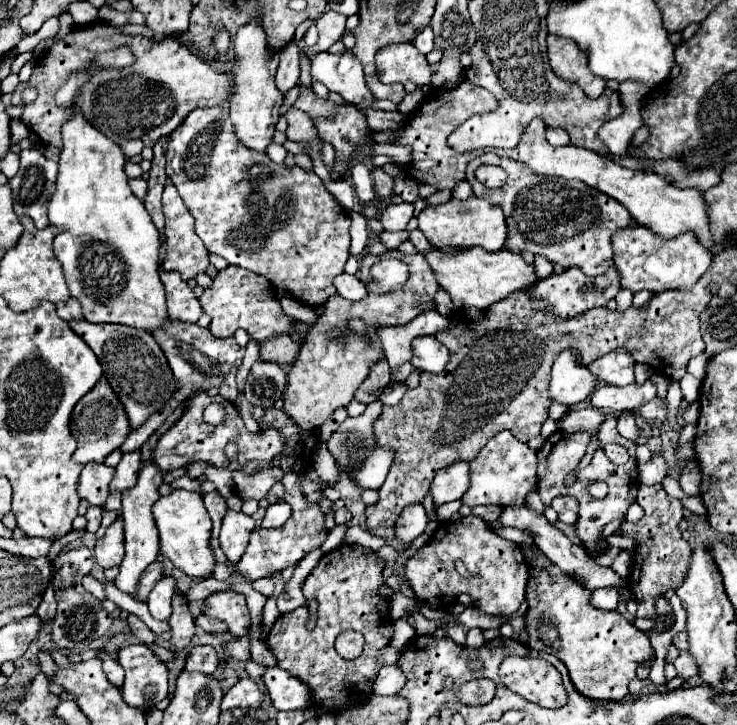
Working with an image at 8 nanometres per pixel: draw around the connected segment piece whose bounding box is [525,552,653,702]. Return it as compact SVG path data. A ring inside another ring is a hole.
M541 552L529 562L529 582L527 582L527 602L529 610L525 614L525 630L529 632L529 646L539 652L555 654L569 670L573 686L585 698L593 702L619 702L627 694L629 682L635 678L635 670L641 662L653 656L649 636L637 630L627 618L617 610L599 610L591 604L591 590L583 590L579 582L571 582L555 564L549 562ZM541 620L557 626L561 634L561 648L553 650L539 640Z

